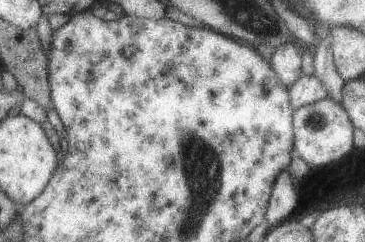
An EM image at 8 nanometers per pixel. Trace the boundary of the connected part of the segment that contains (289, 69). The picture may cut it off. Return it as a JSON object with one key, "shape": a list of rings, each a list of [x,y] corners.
{"shape":[[[293,40],[282,43],[271,57],[280,80],[291,87],[292,83],[303,75],[303,50],[300,41]]]}

